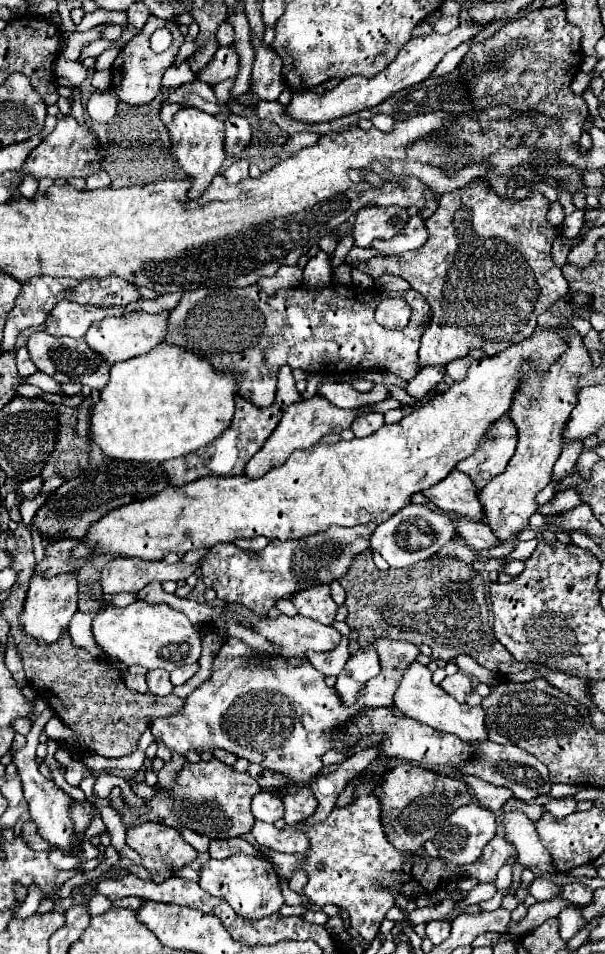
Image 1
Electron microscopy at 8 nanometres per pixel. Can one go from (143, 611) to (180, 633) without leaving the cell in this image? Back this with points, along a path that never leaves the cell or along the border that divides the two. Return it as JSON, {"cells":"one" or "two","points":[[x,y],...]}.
{"cells":"one","points":[[162,625]]}

